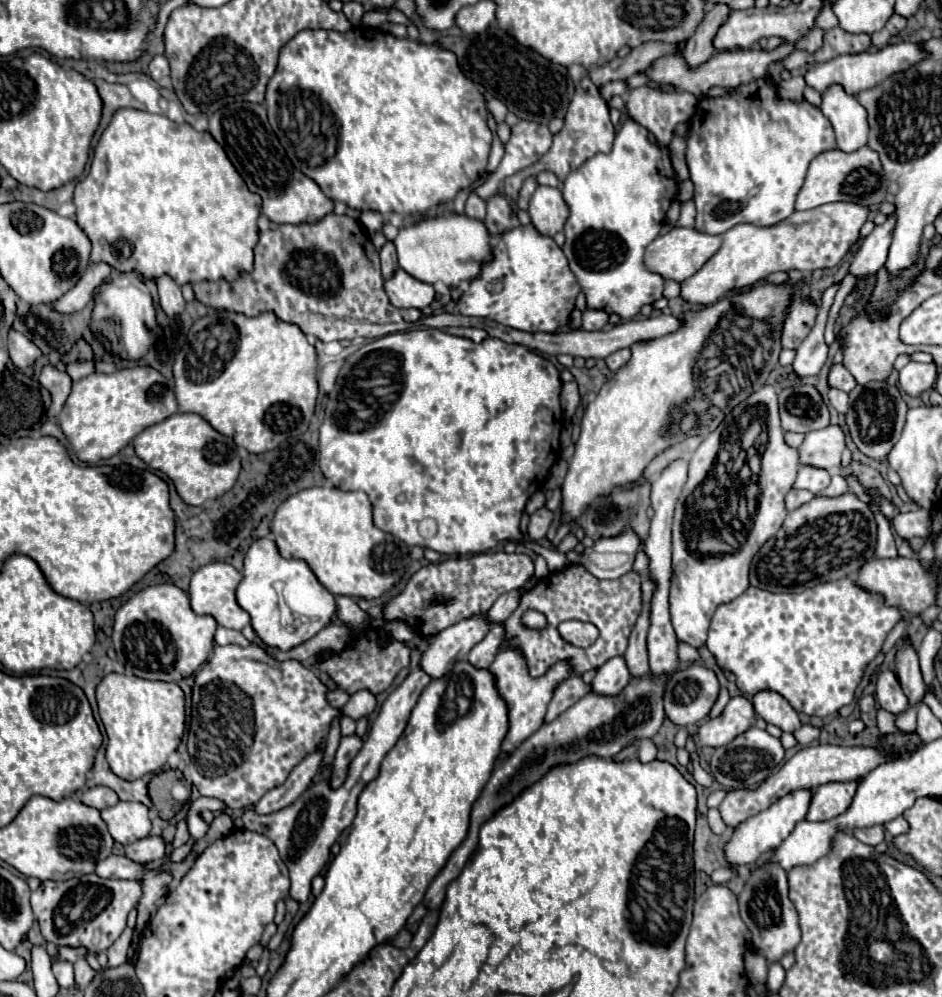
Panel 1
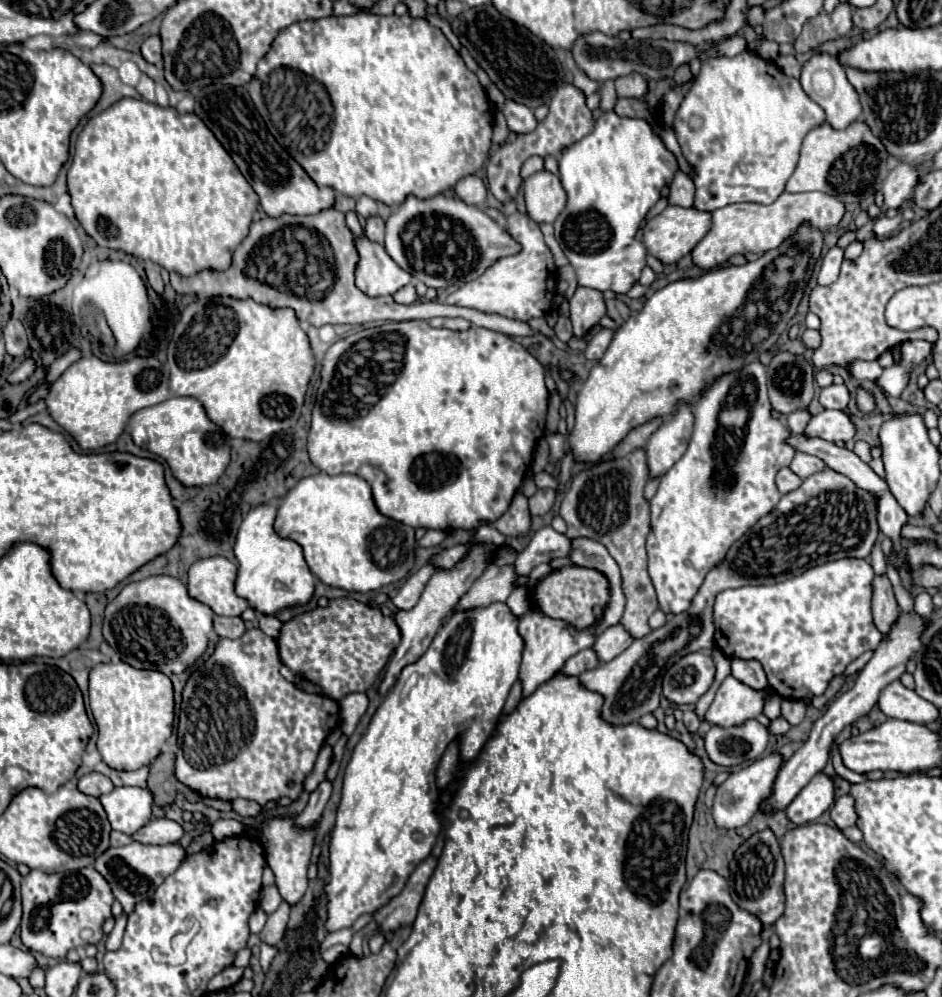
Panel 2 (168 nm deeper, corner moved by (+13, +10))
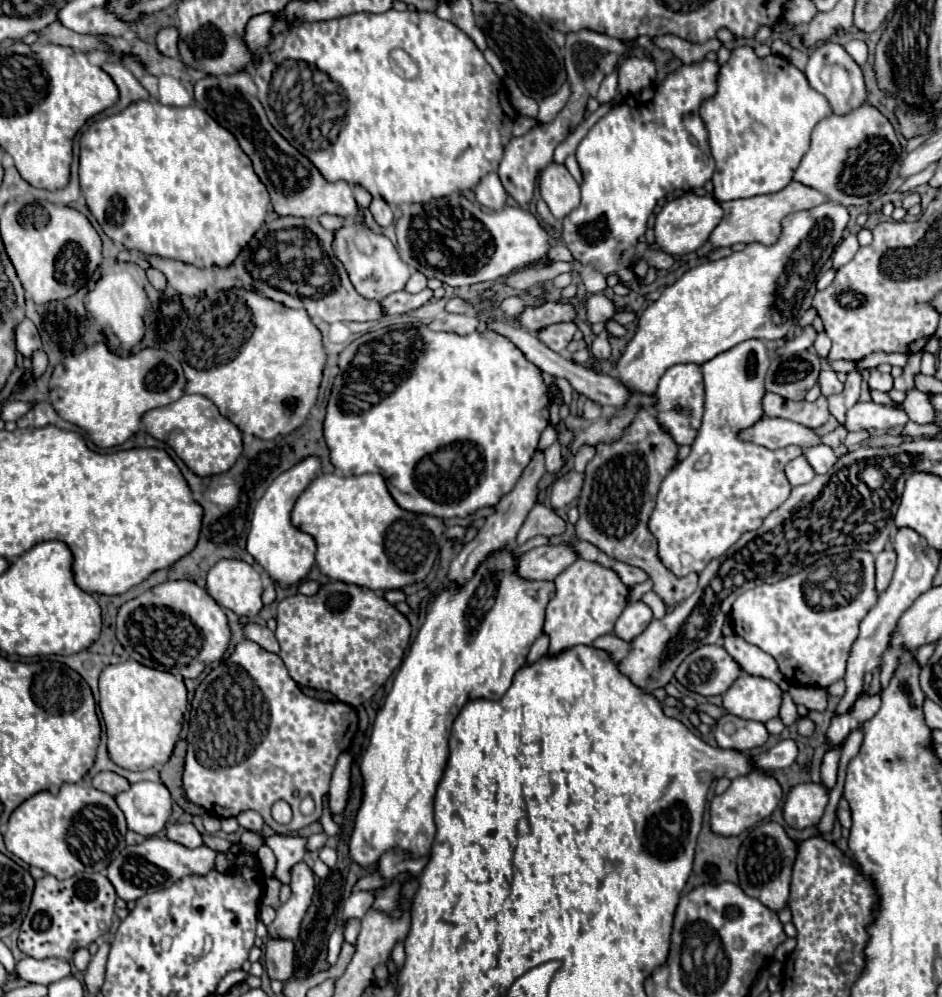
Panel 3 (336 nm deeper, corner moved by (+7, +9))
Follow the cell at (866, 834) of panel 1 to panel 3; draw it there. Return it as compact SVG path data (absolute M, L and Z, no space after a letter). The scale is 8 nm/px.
M844 798L838 804L838 822L842 824L842 828L850 828L850 824L852 824L852 820L850 820L850 808L848 808L848 802Z

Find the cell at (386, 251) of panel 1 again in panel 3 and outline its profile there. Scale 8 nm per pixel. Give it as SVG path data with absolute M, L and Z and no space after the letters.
M380 196L372 198L368 210L372 212L374 220L376 220L380 226L388 226L388 224L392 224L392 210L390 210L390 206L384 202L384 198L380 198Z

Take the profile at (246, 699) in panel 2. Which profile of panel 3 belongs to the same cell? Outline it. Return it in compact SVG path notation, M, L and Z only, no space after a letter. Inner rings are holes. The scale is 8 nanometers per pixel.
M242 640L234 654L220 662L198 686L192 700L188 754L184 770L184 790L188 800L202 806L208 814L218 818L238 816L244 810L256 810L276 834L290 834L316 822L322 816L322 798L328 794L336 758L348 750L358 732L356 708L344 702L322 702L306 696L300 686L290 678L282 658L258 646L252 640ZM312 796L316 812L304 816L298 806L302 798ZM286 800L292 806L294 818L288 826L276 824L270 816L274 802Z

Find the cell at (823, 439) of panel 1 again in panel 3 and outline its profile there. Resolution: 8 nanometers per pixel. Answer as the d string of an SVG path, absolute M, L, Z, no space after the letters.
M858 402L852 410L846 414L846 428L850 432L854 430L888 430L894 426L904 426L908 422L908 416L896 406L884 406L876 402Z

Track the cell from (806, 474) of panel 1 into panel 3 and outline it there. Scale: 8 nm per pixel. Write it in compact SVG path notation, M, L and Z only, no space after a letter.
M824 444L806 448L804 456L806 456L808 464L816 470L816 474L826 474L836 464L836 460L838 460L834 450L830 446L824 446Z

